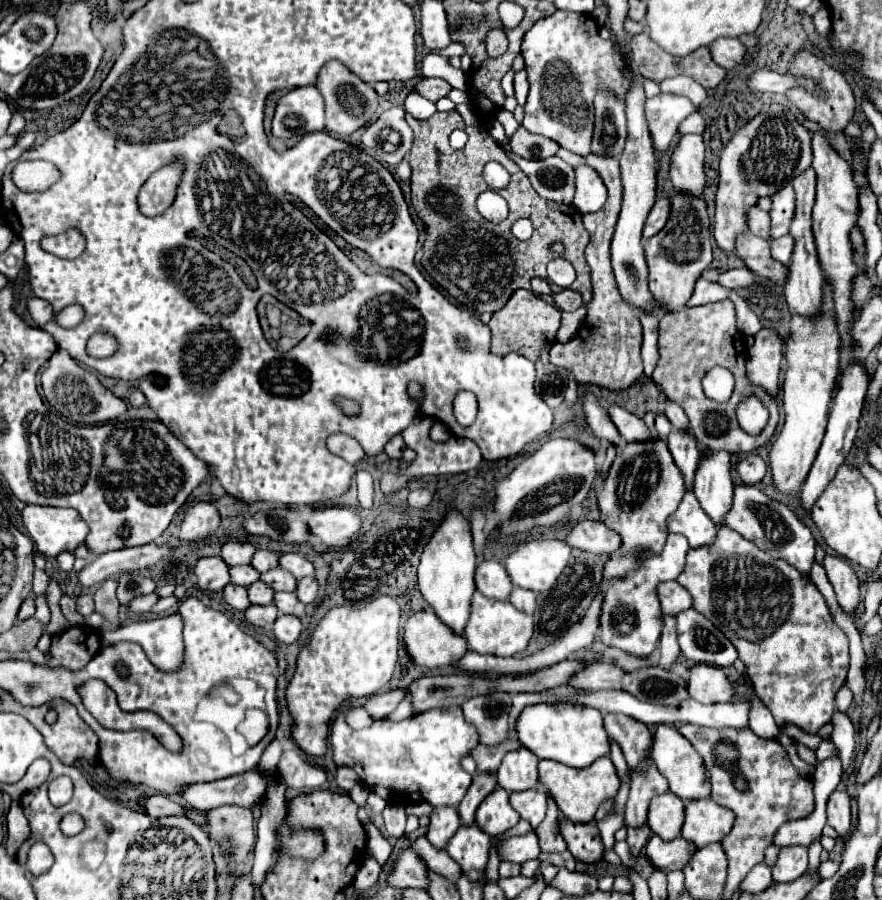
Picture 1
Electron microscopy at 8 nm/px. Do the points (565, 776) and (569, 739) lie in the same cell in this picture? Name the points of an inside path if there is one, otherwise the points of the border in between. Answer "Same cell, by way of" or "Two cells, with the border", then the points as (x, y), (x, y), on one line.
Two cells, with the border (539, 760), (552, 760), (575, 767), (576, 769), (585, 769), (598, 759), (609, 756)

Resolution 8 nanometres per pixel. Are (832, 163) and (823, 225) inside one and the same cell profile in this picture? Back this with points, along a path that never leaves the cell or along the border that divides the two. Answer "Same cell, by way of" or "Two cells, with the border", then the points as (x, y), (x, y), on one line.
Same cell, by way of (838, 193), (831, 207)

